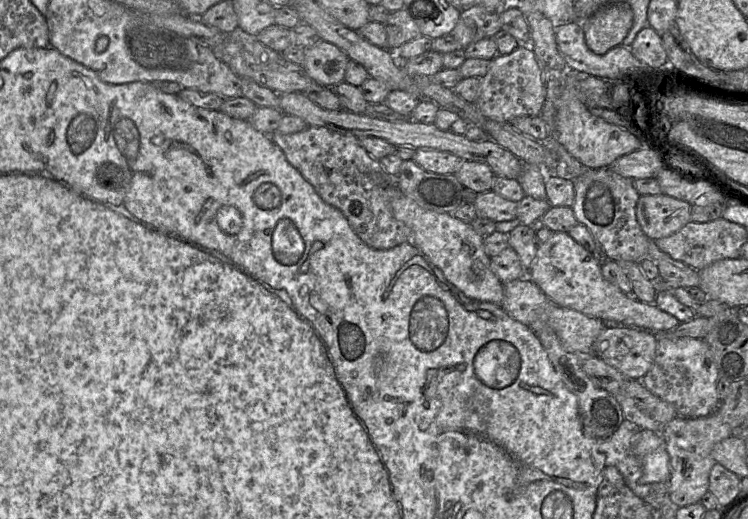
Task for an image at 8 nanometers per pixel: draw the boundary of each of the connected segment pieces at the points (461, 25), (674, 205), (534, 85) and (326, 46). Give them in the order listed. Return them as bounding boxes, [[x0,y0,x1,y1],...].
[[450,6,502,49],[636,193,692,240],[475,45,546,122],[303,40,349,88]]

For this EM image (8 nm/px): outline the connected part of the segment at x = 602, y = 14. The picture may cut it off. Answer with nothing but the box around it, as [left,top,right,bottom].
[582,2,633,55]

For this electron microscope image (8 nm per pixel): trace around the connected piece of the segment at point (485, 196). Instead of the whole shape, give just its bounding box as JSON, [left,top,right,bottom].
[473,190,517,223]

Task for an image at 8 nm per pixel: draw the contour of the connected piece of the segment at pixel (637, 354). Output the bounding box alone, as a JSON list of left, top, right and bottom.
[593,326,657,380]

